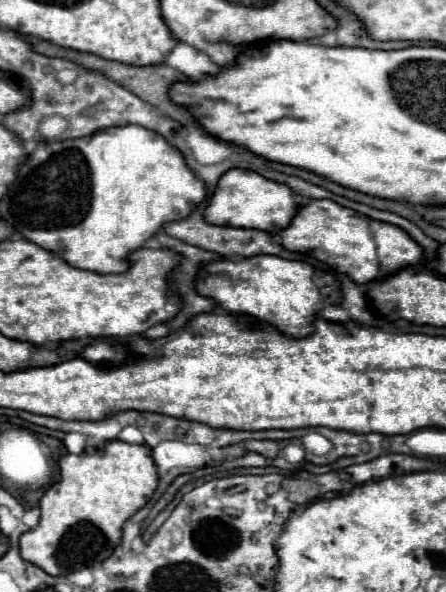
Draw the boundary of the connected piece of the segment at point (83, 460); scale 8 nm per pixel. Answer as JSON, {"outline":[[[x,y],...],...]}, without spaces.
{"outline":[[[110,440],[92,454],[66,454],[60,460],[60,480],[40,498],[38,528],[20,536],[20,556],[50,576],[104,562],[122,542],[124,522],[146,506],[156,486],[156,464],[144,444]]]}

